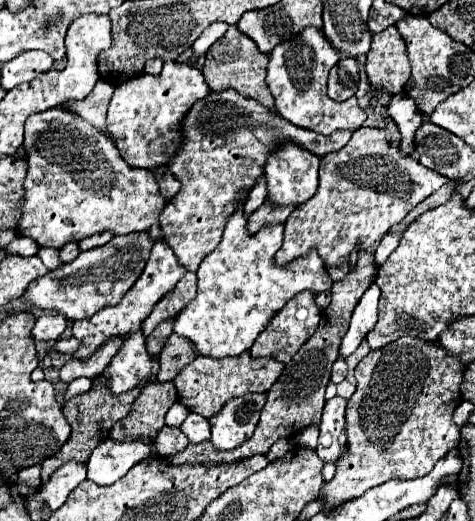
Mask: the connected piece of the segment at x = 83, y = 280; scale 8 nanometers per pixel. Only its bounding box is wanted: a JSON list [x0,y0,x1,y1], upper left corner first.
[24,232,154,320]

